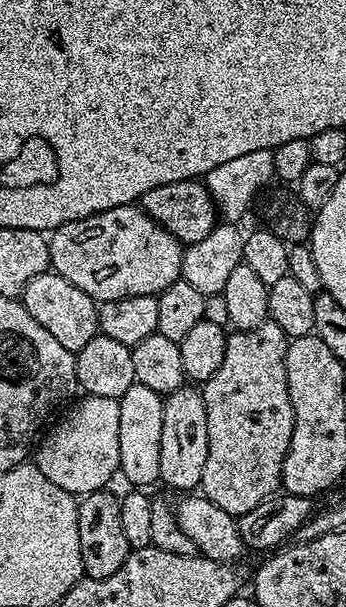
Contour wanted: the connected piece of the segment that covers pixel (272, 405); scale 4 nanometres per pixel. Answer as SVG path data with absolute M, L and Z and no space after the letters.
M270 320L259 323L259 327L230 332L223 364L219 371L215 371L215 375L211 375L211 379L203 382L201 394L207 407L209 450L199 489L207 500L232 515L251 511L281 489L281 472L291 447L293 430L293 408L285 366L289 342L290 338L285 337L277 324Z

